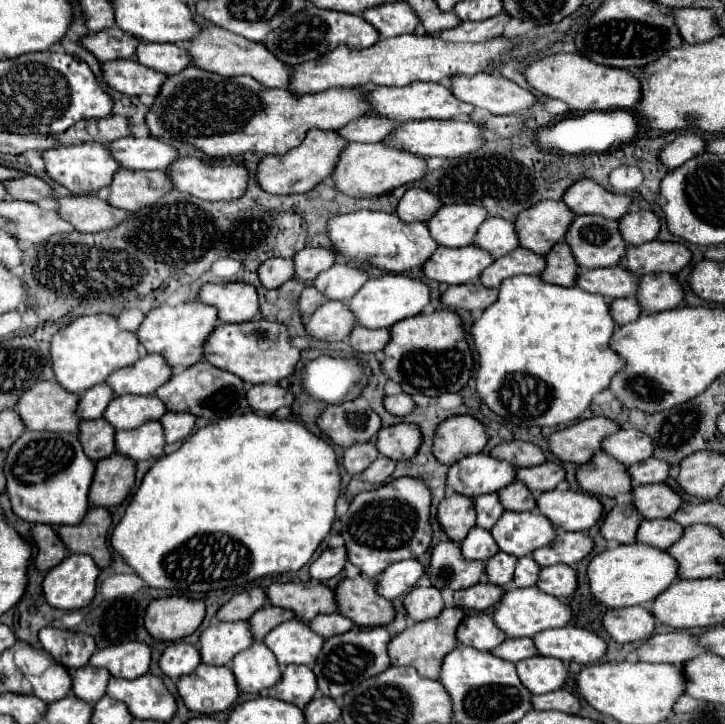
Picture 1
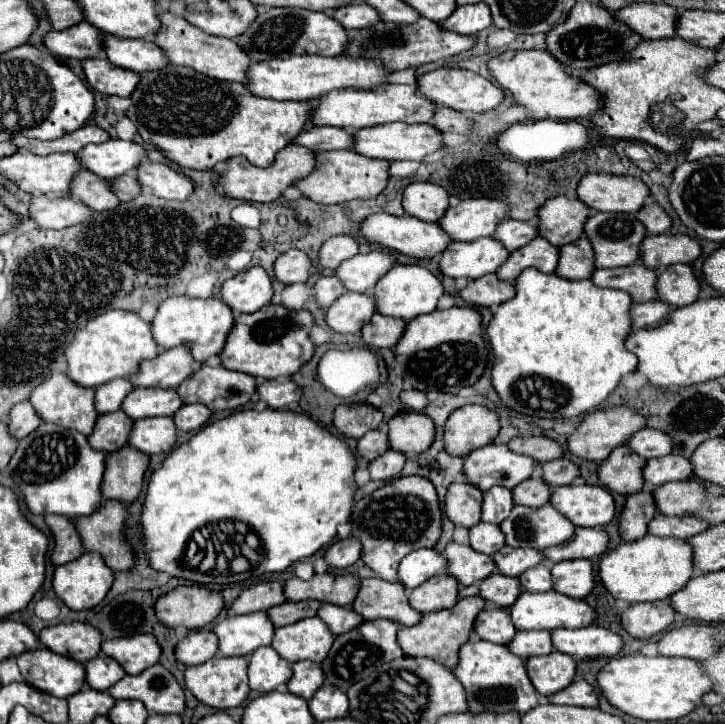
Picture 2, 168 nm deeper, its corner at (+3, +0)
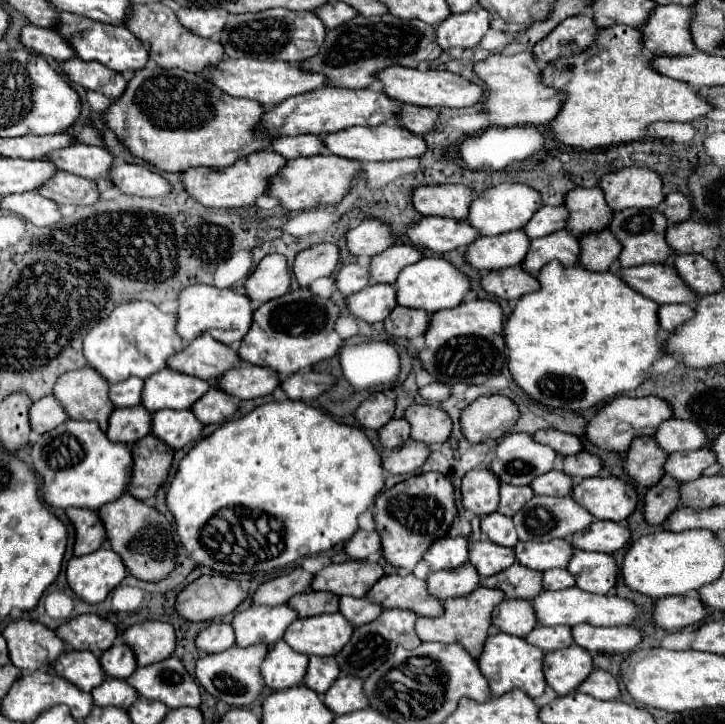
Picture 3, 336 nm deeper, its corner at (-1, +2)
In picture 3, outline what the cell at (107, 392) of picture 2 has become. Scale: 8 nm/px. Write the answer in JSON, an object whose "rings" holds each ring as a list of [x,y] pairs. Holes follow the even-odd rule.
{"rings":[[[130,377],[128,381],[110,387],[110,399],[116,407],[134,407],[142,403],[142,389],[144,381],[140,381],[140,377]]]}

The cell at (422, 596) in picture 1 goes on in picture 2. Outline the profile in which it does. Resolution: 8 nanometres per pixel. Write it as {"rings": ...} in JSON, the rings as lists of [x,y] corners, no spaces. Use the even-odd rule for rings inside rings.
{"rings":[[[436,575],[424,581],[420,587],[412,589],[408,599],[418,613],[450,609],[458,601],[458,583],[450,575]]]}

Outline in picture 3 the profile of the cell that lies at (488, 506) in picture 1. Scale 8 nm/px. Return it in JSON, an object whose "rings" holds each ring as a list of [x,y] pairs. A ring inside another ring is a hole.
{"rings":[[[502,485],[502,487],[500,487],[500,507],[498,507],[498,513],[502,513],[502,515],[514,515],[514,513],[518,513],[532,497],[534,497],[532,487]]]}

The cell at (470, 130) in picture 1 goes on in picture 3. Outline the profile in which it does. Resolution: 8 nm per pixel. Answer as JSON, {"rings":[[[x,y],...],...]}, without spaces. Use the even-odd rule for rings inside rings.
{"rings":[[[378,125],[378,127],[348,127],[344,131],[328,133],[322,137],[324,147],[328,153],[356,159],[362,163],[368,161],[394,161],[394,159],[408,159],[408,157],[420,157],[426,151],[426,143],[422,137],[408,133],[406,129],[398,125]]]}

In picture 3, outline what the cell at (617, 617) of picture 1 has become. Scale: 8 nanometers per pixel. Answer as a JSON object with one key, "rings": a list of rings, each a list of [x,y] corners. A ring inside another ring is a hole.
{"rings":[[[688,593],[680,597],[664,597],[658,599],[654,609],[654,621],[656,625],[676,631],[688,625],[694,625],[706,617],[708,609],[700,601],[698,593]]]}

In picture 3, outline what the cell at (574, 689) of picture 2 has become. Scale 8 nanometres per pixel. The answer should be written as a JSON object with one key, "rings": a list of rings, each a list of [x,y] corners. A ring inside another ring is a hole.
{"rings":[[[596,669],[580,687],[578,691],[588,693],[596,699],[618,699],[620,697],[620,685],[616,681],[616,677],[608,671]]]}

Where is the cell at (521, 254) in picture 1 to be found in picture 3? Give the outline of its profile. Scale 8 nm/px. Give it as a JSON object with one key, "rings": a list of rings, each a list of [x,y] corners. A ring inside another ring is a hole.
{"rings":[[[568,229],[556,231],[552,235],[534,239],[530,245],[530,251],[522,263],[522,267],[530,273],[530,275],[538,275],[540,269],[558,259],[564,265],[574,265],[580,257],[580,241],[576,235],[572,235]]]}

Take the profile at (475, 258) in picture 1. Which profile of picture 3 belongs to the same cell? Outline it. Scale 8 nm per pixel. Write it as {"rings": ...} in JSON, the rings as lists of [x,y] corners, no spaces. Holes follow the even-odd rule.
{"rings":[[[524,231],[500,233],[500,237],[478,237],[466,251],[466,261],[480,271],[496,271],[520,265],[528,253],[530,239]]]}

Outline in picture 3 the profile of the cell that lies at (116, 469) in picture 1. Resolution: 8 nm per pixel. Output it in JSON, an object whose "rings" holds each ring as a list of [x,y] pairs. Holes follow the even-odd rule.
{"rings":[[[150,433],[132,445],[132,457],[134,471],[128,485],[128,493],[142,501],[150,499],[166,481],[168,471],[172,467],[174,451]]]}

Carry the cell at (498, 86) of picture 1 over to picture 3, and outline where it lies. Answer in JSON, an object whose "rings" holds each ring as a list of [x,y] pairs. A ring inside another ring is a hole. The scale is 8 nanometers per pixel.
{"rings":[[[394,65],[376,73],[376,79],[382,83],[382,91],[390,99],[408,103],[408,105],[420,105],[420,107],[470,107],[470,105],[476,105],[484,95],[480,85],[470,83],[464,77],[450,71],[436,71],[436,69],[420,71],[420,69]]]}

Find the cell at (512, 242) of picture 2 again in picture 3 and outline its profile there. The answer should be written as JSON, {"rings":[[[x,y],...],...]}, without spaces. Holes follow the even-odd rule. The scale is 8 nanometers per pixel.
{"rings":[[[544,205],[538,209],[538,213],[532,217],[532,221],[524,227],[524,231],[530,239],[536,239],[536,237],[544,237],[544,235],[564,229],[566,221],[568,221],[568,211],[564,205],[560,205],[560,207]]]}

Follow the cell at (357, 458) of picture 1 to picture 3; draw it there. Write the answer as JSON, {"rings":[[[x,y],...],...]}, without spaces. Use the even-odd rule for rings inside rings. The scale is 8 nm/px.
{"rings":[[[392,419],[380,429],[380,443],[384,449],[400,447],[410,437],[410,425],[406,419]]]}

